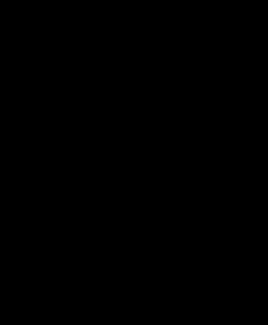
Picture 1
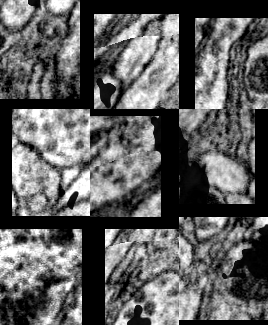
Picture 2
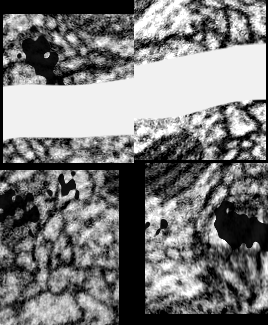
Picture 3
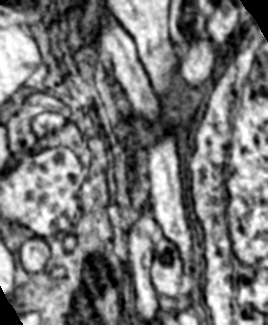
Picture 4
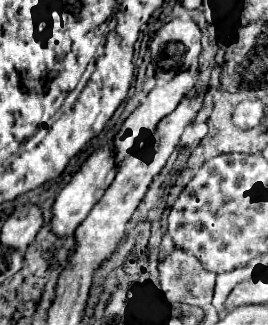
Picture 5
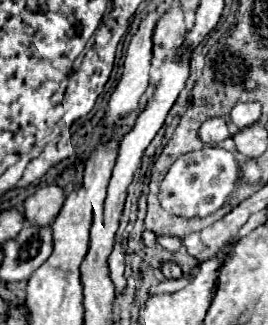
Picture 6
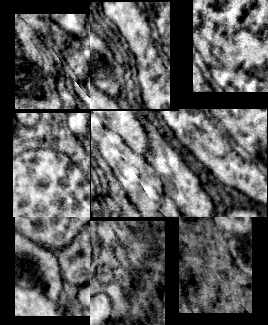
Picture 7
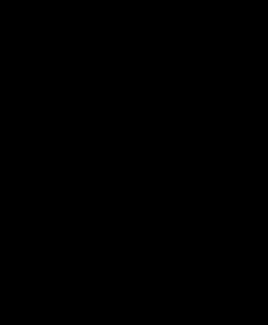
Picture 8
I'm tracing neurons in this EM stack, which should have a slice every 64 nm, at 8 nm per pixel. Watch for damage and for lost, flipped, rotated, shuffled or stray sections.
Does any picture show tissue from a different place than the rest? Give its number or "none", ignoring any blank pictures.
3

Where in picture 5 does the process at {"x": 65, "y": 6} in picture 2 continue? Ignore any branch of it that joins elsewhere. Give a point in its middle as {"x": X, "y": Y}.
{"x": 75, "y": 202}

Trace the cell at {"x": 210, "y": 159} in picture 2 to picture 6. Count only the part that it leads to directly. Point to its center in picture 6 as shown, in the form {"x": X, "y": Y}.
{"x": 170, "y": 320}

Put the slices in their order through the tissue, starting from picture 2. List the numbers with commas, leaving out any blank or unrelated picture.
2, 5, 7, 4, 6

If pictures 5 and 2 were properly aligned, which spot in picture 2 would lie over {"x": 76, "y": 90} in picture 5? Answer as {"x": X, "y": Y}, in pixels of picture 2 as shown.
{"x": 57, "y": 320}

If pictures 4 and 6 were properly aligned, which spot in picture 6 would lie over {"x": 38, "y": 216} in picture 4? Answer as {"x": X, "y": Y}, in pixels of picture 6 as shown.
{"x": 229, "y": 170}

